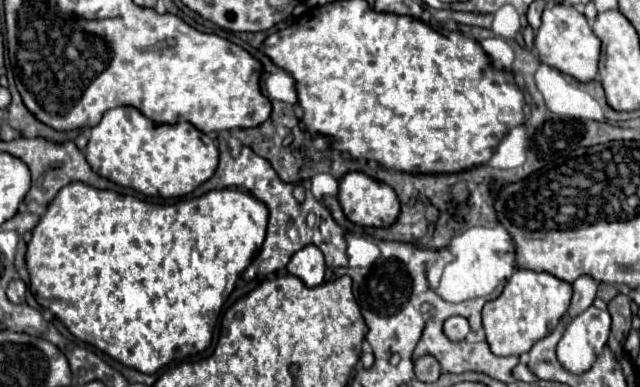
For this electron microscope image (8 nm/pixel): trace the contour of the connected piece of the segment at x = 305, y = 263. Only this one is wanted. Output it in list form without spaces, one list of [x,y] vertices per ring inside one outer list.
[[[317,246],[301,248],[289,260],[287,270],[289,270],[289,274],[301,278],[305,286],[309,286],[309,288],[319,286],[323,282],[323,274],[325,274],[325,260],[323,260],[321,250],[317,250]]]

